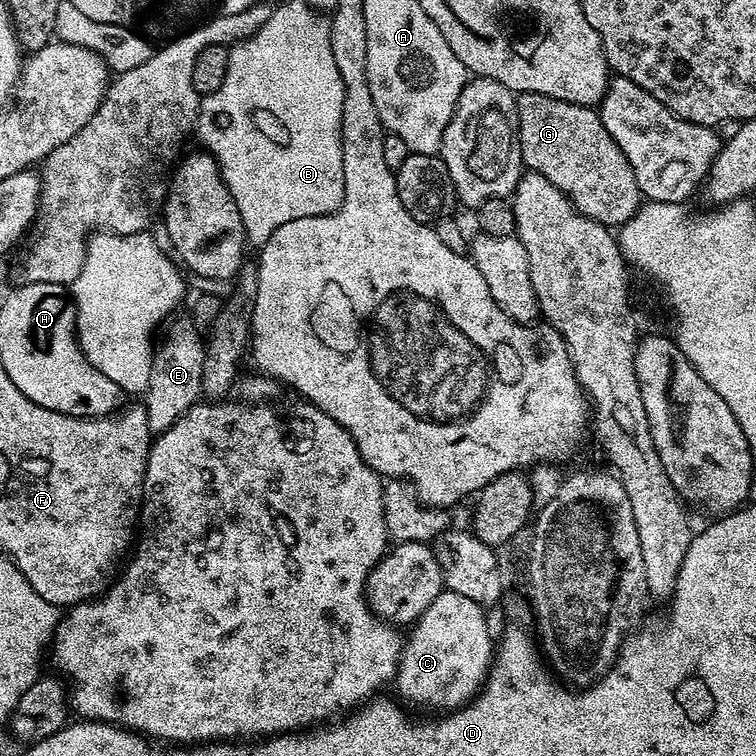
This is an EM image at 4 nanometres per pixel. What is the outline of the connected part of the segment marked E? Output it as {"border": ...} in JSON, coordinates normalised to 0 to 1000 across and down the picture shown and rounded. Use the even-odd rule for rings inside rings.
{"border":[[[234,417],[216,435],[217,451],[213,455],[210,451],[205,462],[196,516],[188,524],[188,538],[193,542],[196,566],[202,574],[222,571],[238,553],[267,529],[271,451],[267,448],[266,435],[259,434],[253,417],[237,418]]]}

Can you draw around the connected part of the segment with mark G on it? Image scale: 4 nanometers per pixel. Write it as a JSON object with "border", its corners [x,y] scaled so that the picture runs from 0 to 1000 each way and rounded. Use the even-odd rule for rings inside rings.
{"border":[[[689,122],[683,128],[683,181],[688,185],[688,202],[693,210],[693,222],[701,228],[717,230],[722,241],[733,241],[743,257],[775,288],[786,288],[786,294],[819,299],[831,292],[845,278],[849,261],[847,247],[839,235],[839,225],[833,214],[828,214],[828,204],[807,183],[802,167],[796,167],[796,156],[787,142],[776,138],[761,138],[738,130],[728,130],[710,122]]]}

